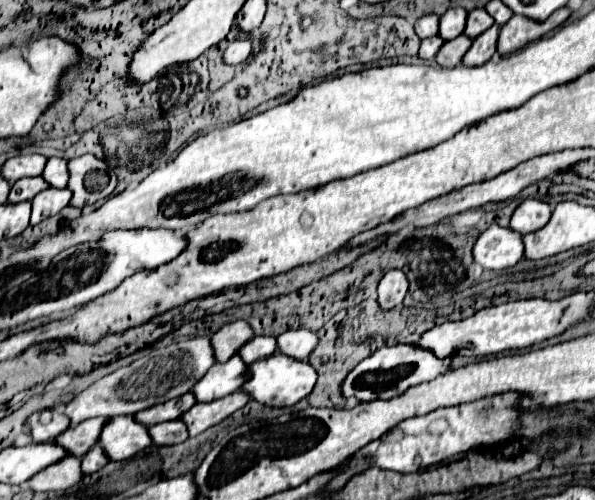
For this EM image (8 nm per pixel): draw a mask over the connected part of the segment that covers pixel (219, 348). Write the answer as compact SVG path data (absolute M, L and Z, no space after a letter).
M236 320L232 324L222 326L214 336L212 336L212 348L214 348L214 358L216 362L226 362L232 354L236 354L240 350L242 344L246 344L250 340L252 330L248 322Z

